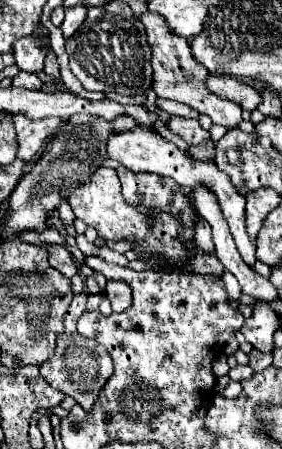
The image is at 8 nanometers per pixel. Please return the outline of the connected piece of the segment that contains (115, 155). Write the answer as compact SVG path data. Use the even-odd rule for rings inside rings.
M137 125L133 131L127 131L127 133L113 133L107 141L107 155L111 159L117 159L123 167L131 169L133 173L143 173L143 171L155 173L161 177L171 177L175 183L191 187L191 189L197 189L199 185L203 185L205 189L211 189L211 193L215 193L215 197L219 201L219 207L223 209L223 217L231 229L231 235L235 239L235 245L239 249L241 257L249 265L253 265L257 261L255 241L249 239L249 235L245 231L245 197L231 185L231 179L221 169L217 169L215 161L195 161L189 157L189 153L177 149L173 143L165 141L161 135L157 135L151 129L141 127L141 125Z

